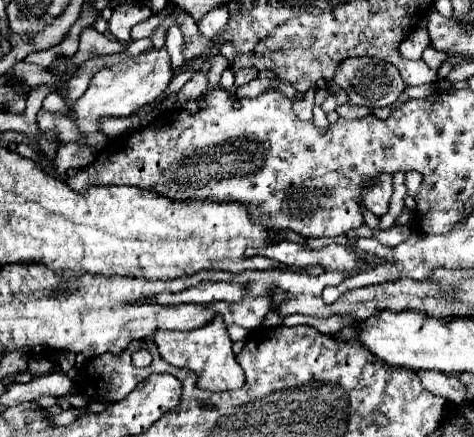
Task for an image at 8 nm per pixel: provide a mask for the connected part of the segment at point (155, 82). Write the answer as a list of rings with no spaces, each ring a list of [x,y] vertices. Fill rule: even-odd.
[[[166,48],[152,50],[150,54],[140,54],[134,60],[122,62],[114,68],[106,68],[106,70],[100,70],[98,74],[94,74],[84,96],[78,98],[74,102],[74,106],[70,108],[70,118],[82,136],[86,136],[90,132],[98,132],[100,122],[104,118],[130,116],[130,114],[138,112],[142,106],[160,98],[164,94],[164,90],[168,88],[170,80],[172,80],[172,64],[170,64],[170,56],[168,56]]]

